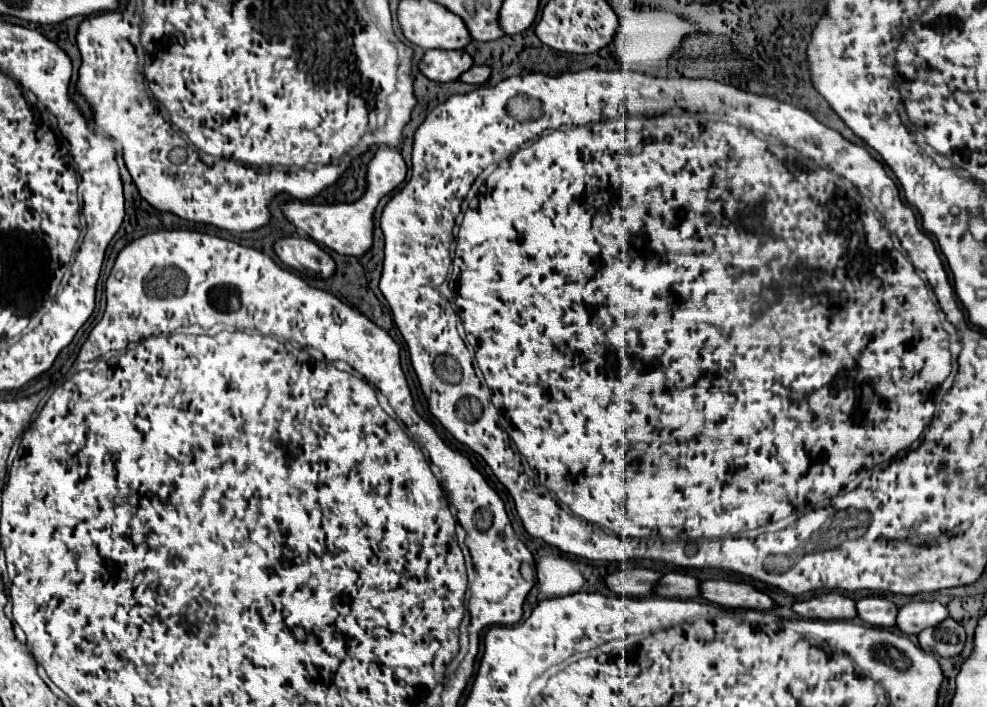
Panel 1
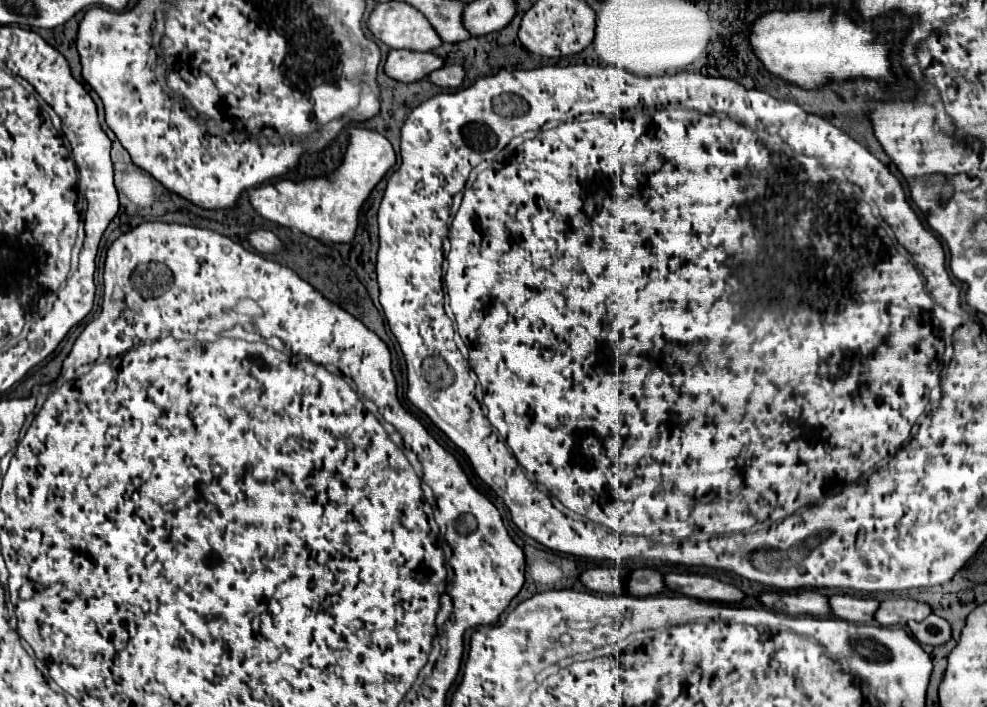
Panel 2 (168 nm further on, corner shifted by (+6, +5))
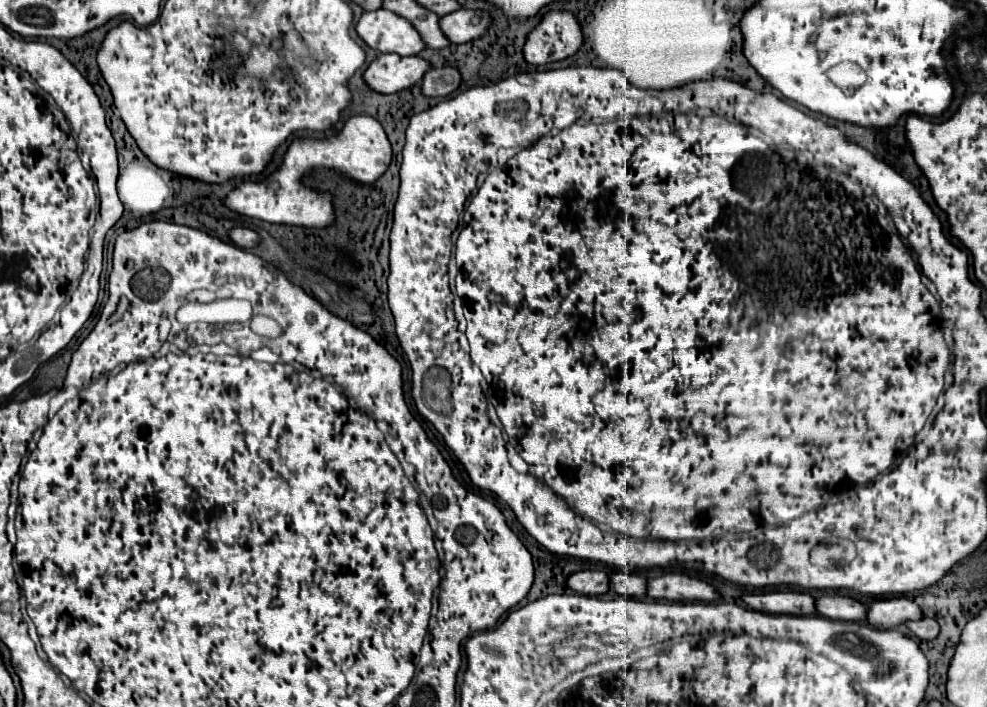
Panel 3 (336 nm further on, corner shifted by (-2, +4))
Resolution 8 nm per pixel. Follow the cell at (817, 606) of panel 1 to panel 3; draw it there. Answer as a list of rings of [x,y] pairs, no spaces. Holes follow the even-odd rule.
[[[770,591],[770,593],[746,593],[742,595],[748,607],[764,613],[790,613],[790,615],[814,615],[814,597],[802,591]]]

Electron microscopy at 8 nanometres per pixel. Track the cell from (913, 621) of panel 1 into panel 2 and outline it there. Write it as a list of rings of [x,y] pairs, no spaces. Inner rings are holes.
[[[894,598],[894,600],[884,600],[878,606],[874,620],[880,626],[898,626],[898,624],[906,624],[910,620],[922,622],[928,614],[932,614],[932,608],[924,602]]]

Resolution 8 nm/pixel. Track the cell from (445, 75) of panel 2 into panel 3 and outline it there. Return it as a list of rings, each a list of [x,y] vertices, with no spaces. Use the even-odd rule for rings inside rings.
[[[454,67],[430,69],[422,79],[422,91],[428,97],[446,97],[458,89],[462,77]]]

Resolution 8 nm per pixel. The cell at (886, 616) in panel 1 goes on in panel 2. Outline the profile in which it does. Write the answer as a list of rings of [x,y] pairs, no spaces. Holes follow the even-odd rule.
[[[848,594],[830,596],[828,604],[830,604],[832,616],[846,622],[856,622],[856,624],[872,624],[874,612],[878,608],[878,602],[872,598],[854,598]]]

